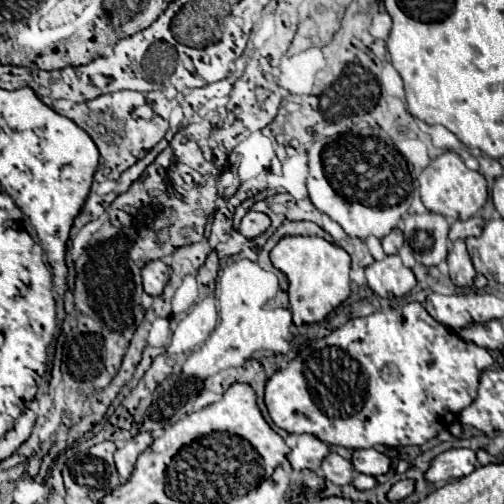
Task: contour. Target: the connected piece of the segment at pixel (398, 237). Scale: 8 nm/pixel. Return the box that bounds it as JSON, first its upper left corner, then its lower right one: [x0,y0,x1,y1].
[382,228,404,254]

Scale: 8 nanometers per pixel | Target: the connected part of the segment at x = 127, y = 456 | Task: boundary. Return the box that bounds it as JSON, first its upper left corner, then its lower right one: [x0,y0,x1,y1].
[114,432,152,480]

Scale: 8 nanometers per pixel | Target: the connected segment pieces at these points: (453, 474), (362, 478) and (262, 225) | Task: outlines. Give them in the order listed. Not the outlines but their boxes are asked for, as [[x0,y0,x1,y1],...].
[[424,448,478,484],[354,474,378,490],[240,210,270,238]]

